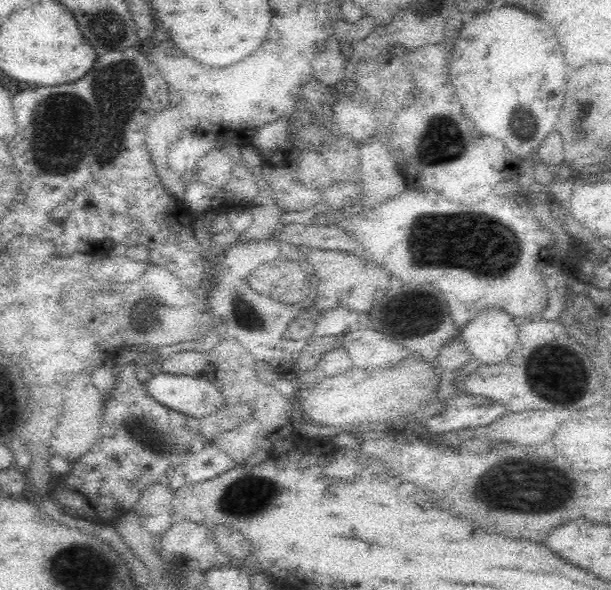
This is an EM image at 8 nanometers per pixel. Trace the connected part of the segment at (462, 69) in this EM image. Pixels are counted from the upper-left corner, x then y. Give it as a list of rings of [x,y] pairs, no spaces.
[[[500,3],[494,4],[492,8],[496,10],[488,14],[473,12],[472,20],[462,26],[458,40],[453,44],[454,52],[450,52],[452,60],[448,66],[449,79],[454,84],[466,116],[484,134],[504,142],[508,151],[524,159],[536,154],[540,142],[554,128],[567,89],[566,62],[554,30],[544,20],[514,5]]]

